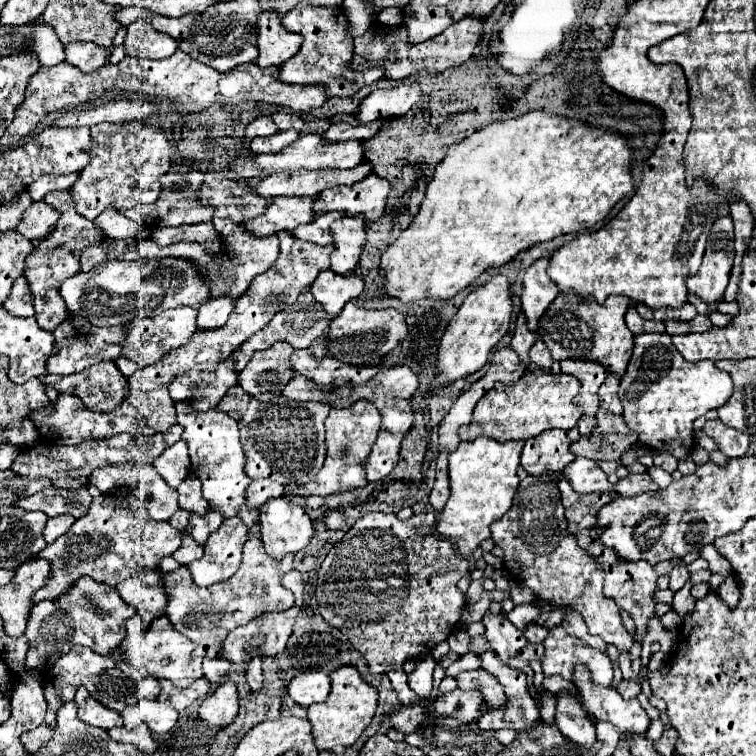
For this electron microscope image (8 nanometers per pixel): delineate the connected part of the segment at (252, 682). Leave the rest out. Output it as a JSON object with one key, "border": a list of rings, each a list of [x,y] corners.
{"border":[[[255,656],[249,662],[245,676],[247,676],[247,684],[251,686],[253,692],[259,692],[263,688],[263,672],[261,672],[261,658],[259,656]]]}

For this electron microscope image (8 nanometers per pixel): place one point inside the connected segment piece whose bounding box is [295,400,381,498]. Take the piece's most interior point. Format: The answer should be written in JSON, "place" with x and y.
{"place":[351,431]}

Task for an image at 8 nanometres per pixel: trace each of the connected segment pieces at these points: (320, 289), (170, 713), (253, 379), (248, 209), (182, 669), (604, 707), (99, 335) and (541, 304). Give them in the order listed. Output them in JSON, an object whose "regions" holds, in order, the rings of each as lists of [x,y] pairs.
{"regions":[[[[321,270],[317,280],[311,284],[311,294],[317,302],[323,304],[329,316],[337,316],[341,308],[361,296],[363,292],[363,278],[361,276],[337,276],[331,270]]],[[[139,700],[137,704],[125,708],[121,712],[125,728],[137,728],[139,724],[147,724],[151,732],[165,734],[169,732],[177,722],[177,710],[171,706],[171,702],[161,700]]],[[[275,342],[269,348],[255,352],[245,370],[239,372],[239,386],[249,390],[249,384],[285,384],[295,376],[289,362],[293,346],[285,342]]],[[[205,176],[199,200],[205,206],[215,206],[217,208],[215,216],[247,222],[265,212],[275,198],[253,192],[245,180],[229,180],[225,176]]],[[[167,616],[155,618],[141,640],[141,658],[143,658],[147,672],[155,678],[171,680],[177,688],[187,688],[203,676],[201,658],[195,658],[193,650],[195,650],[195,644],[187,636],[177,632]]],[[[577,672],[577,680],[573,682],[583,696],[583,704],[597,720],[611,722],[623,734],[627,732],[641,736],[647,732],[651,720],[635,698],[623,700],[617,690],[589,682],[585,672]]],[[[69,312],[69,316],[53,330],[55,352],[47,358],[47,372],[73,374],[103,360],[115,362],[117,358],[121,358],[121,340],[125,338],[125,332],[127,332],[125,326],[93,326],[83,316]]],[[[539,258],[533,266],[527,268],[523,278],[525,288],[521,294],[521,304],[531,332],[537,332],[537,324],[541,316],[559,294],[559,288],[553,284],[553,280],[549,280],[545,272],[547,266],[549,266],[549,258]]]]}

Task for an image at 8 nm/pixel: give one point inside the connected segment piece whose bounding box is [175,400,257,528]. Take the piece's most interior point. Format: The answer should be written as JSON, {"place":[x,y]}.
{"place":[212,437]}

